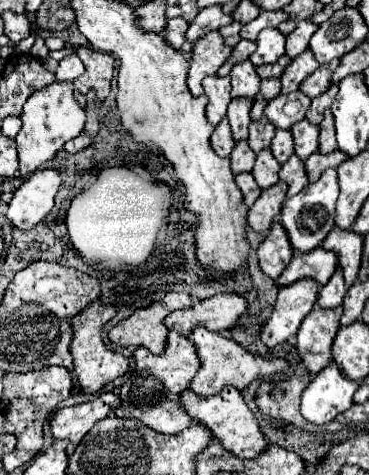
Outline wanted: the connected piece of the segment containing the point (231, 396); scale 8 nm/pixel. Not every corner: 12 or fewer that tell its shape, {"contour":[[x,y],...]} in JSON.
{"contour":[[235,387],[211,397],[179,395],[223,449],[255,459],[267,447]]}

